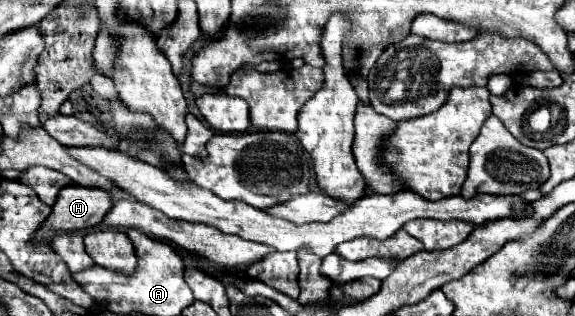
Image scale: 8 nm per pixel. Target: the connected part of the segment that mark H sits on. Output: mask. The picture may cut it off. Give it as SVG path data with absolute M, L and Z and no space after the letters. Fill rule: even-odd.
M74 183L72 187L62 187L50 217L36 235L36 243L50 243L58 231L72 233L98 225L110 209L110 203L114 203L114 199L108 191L78 187Z

